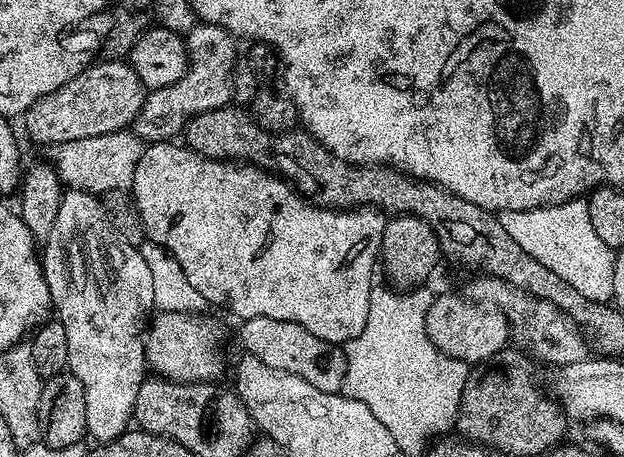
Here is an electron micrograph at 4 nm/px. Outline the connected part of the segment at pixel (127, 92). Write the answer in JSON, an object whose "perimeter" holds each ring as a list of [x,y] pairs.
{"perimeter":[[[101,61],[95,67],[83,66],[81,73],[72,77],[68,85],[60,85],[52,93],[42,95],[26,110],[24,122],[26,131],[38,143],[57,145],[68,141],[80,141],[84,137],[100,137],[108,133],[127,130],[140,113],[146,101],[148,88],[136,77],[136,73],[126,61]]]}

